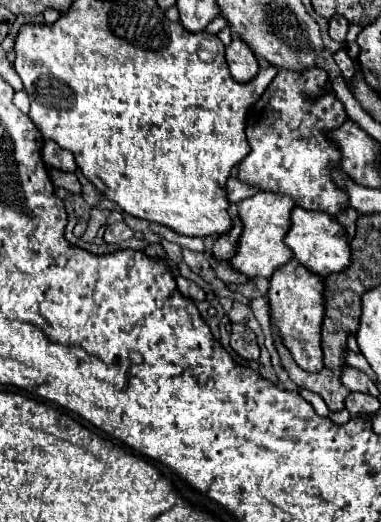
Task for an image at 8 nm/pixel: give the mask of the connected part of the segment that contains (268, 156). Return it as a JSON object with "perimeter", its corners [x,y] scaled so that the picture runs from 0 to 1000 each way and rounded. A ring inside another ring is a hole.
{"perimeter":[[[837,128],[795,136],[795,144],[774,144],[774,136],[727,140],[648,220],[643,255],[659,293],[633,308],[622,335],[643,351],[675,354],[685,366],[753,374],[795,400],[848,404],[885,420],[890,408],[921,393],[911,366],[869,339],[874,328],[895,324],[895,289],[890,278],[864,266],[864,255],[900,239],[916,220],[874,170],[848,182],[858,155],[858,136]],[[795,174],[816,174],[816,190],[806,190]]]}

